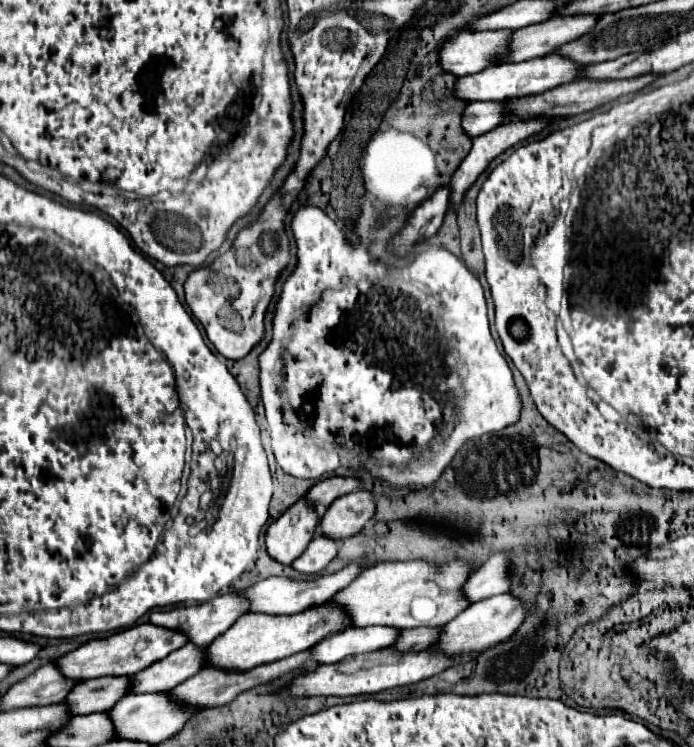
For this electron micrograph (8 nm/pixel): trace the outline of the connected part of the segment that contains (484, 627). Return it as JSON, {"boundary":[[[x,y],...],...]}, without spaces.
{"boundary":[[[510,593],[488,597],[486,601],[472,603],[466,613],[460,613],[454,621],[446,623],[446,627],[442,627],[440,641],[432,649],[438,649],[446,655],[458,655],[462,651],[484,651],[486,647],[492,647],[510,637],[518,629],[518,625],[524,623],[526,617],[528,605],[520,597],[514,597]]]}

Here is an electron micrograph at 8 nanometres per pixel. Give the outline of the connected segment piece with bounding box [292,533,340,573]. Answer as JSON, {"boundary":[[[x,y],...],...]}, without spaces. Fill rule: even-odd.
{"boundary":[[[316,535],[312,543],[306,547],[306,551],[292,563],[292,567],[300,573],[318,573],[322,571],[338,553],[338,539],[332,539],[328,535]]]}

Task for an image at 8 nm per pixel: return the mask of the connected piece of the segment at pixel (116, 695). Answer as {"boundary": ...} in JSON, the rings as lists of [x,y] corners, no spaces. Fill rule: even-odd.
{"boundary":[[[98,677],[80,681],[74,687],[70,697],[70,705],[78,709],[76,715],[96,713],[96,711],[110,711],[122,697],[128,695],[132,687],[132,677]]]}

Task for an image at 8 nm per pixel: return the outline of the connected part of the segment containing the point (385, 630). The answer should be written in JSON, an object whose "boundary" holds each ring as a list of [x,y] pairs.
{"boundary":[[[350,627],[342,633],[336,633],[334,637],[328,637],[320,641],[314,651],[314,663],[338,663],[344,657],[360,655],[360,653],[372,653],[384,647],[396,645],[400,637],[400,631],[394,627]]]}

